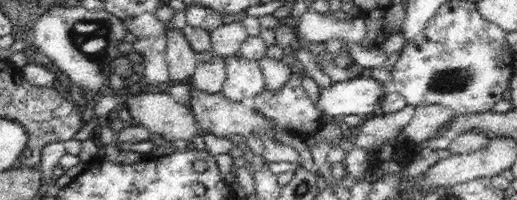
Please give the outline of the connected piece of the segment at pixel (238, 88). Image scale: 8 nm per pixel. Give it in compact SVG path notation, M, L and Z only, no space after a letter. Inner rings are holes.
M239 56L225 57L226 79L222 86L222 93L233 102L250 102L255 96L263 92L265 83L258 60L245 60Z

